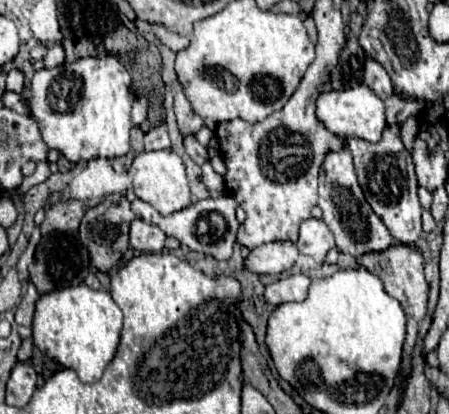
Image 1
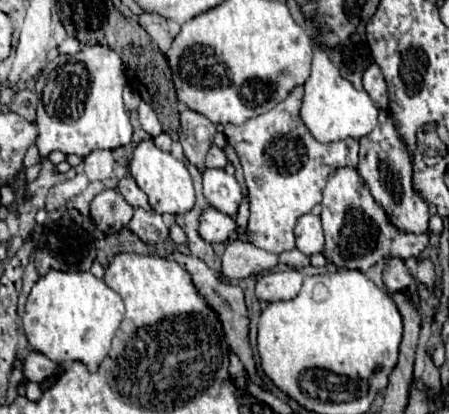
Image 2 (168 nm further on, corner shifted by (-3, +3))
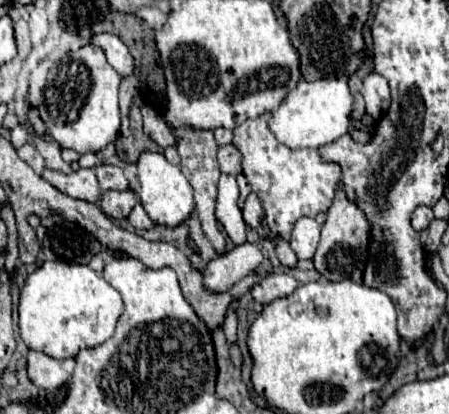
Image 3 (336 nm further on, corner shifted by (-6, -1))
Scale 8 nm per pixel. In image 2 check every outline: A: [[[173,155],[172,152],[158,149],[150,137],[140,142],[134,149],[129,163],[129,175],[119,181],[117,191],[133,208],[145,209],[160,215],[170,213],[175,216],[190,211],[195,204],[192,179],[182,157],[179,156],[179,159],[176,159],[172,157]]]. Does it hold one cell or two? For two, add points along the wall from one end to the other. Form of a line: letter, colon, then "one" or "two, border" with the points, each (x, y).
A: two, border (129, 175), (145, 194), (153, 211)

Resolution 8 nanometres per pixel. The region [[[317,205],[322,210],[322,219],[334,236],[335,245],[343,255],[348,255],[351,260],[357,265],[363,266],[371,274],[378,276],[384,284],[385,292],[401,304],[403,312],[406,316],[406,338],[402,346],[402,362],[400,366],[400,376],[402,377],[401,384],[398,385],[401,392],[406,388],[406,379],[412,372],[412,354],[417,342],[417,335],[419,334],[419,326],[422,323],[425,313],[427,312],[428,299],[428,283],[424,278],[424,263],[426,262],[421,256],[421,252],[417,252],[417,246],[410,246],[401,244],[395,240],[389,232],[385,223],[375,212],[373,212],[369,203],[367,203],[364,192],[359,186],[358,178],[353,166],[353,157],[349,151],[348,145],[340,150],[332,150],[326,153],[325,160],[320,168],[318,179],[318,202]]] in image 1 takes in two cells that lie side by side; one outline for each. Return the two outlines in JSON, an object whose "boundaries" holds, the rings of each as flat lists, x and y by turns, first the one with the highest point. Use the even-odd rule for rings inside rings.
{"boundaries":[[[348,145,343,149,326,153,319,173,317,205,322,210,323,222,333,233,335,245,343,255,348,255,353,261,365,254,383,252,391,246,400,244,367,203,359,186]],[[396,244,387,250,379,253,365,254,360,258,356,258,355,264,363,266,371,274,378,276,384,284,385,292,401,304,403,312,406,316,406,338,402,346,402,362,400,366,400,376,402,377,401,384,398,385,401,392,406,388,406,379,412,372,412,354,417,342,419,334,419,326,422,323,425,313,427,312,428,299,428,283,424,278,424,263,426,262,421,256,421,252,417,252,417,246,405,244]]]}

